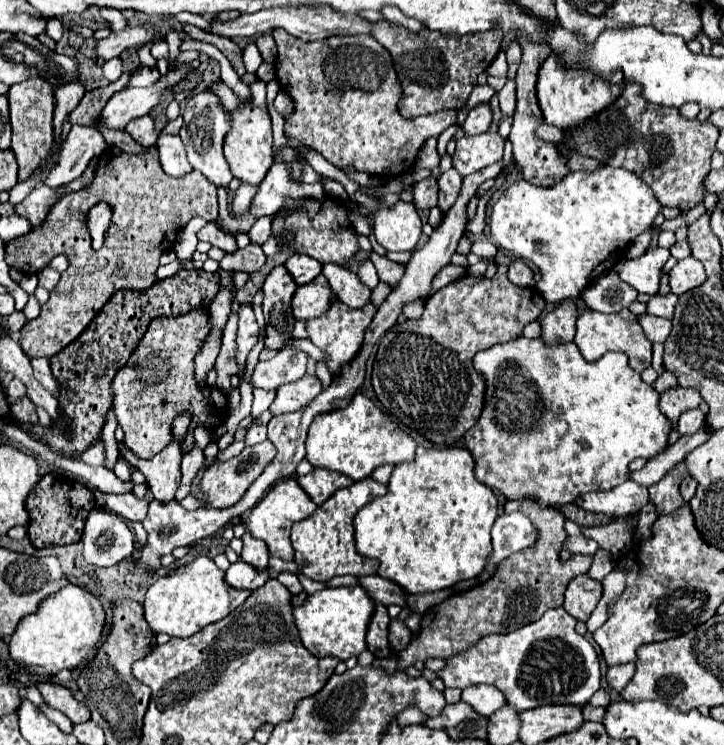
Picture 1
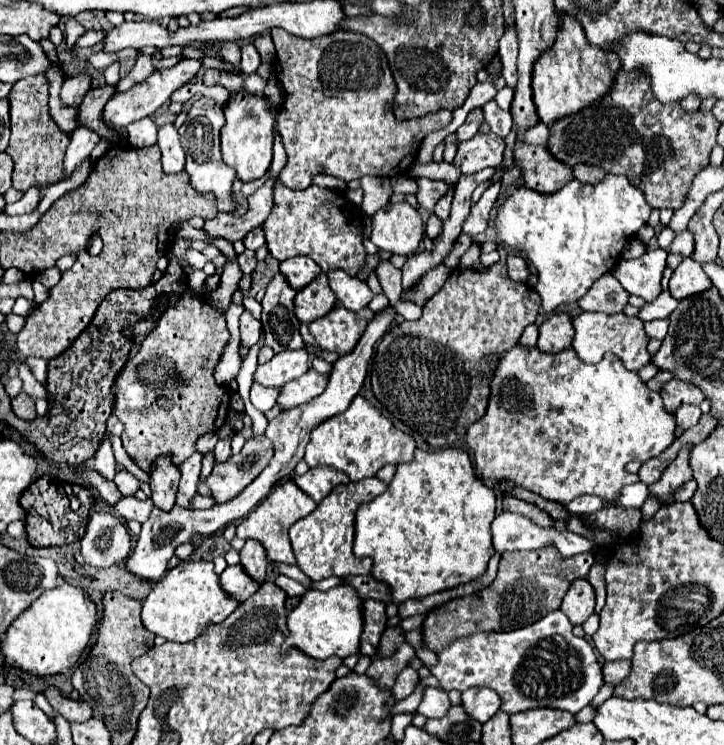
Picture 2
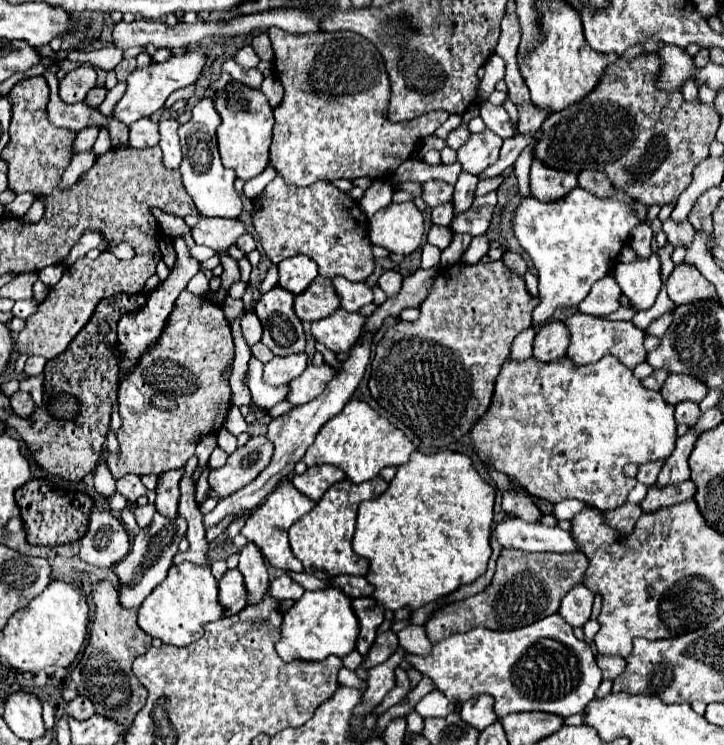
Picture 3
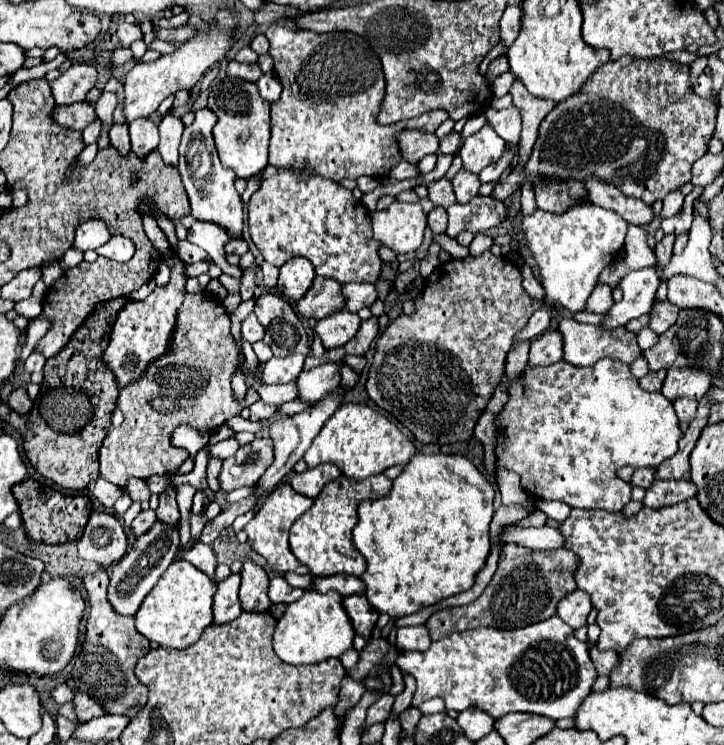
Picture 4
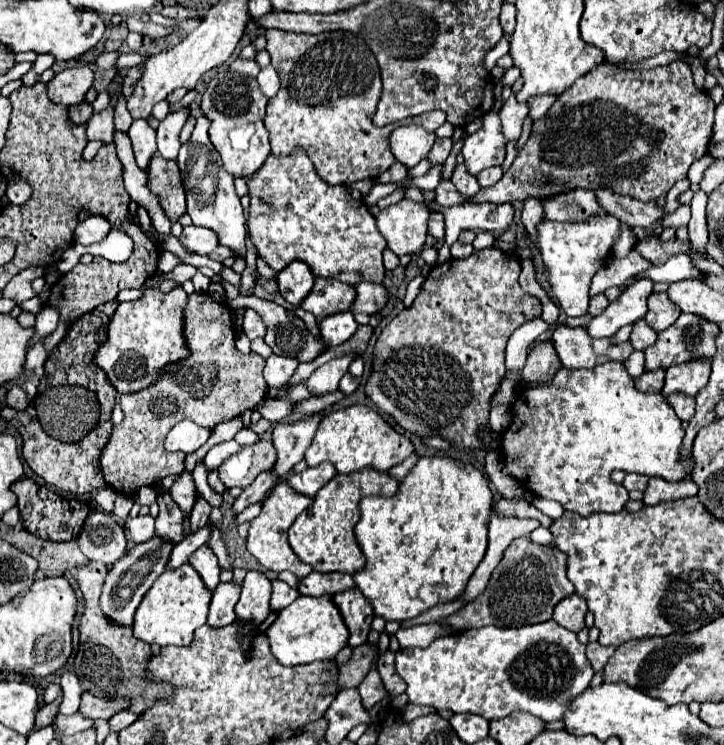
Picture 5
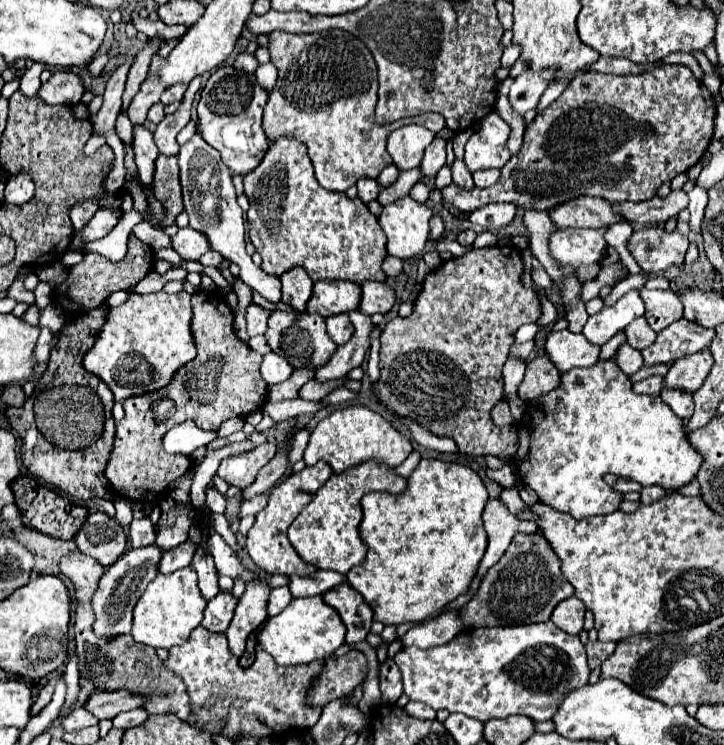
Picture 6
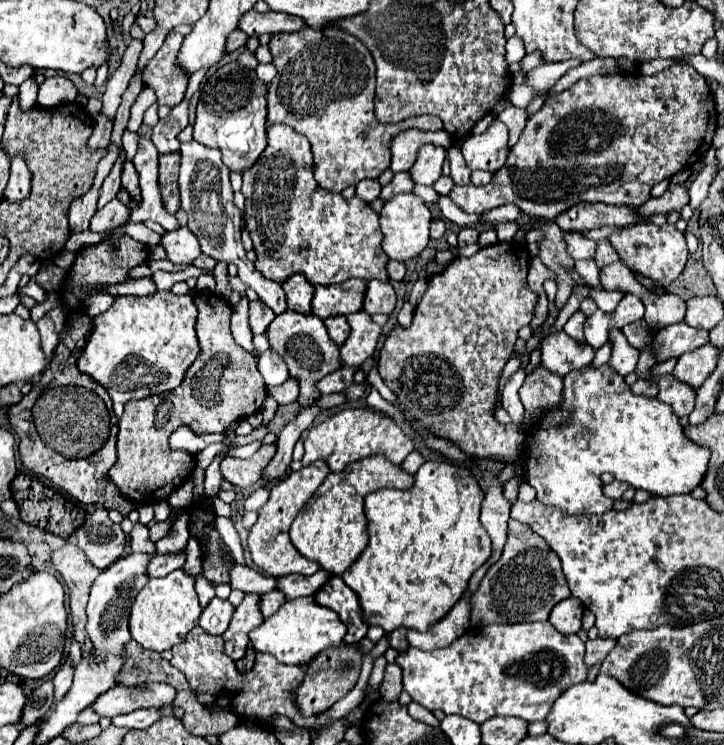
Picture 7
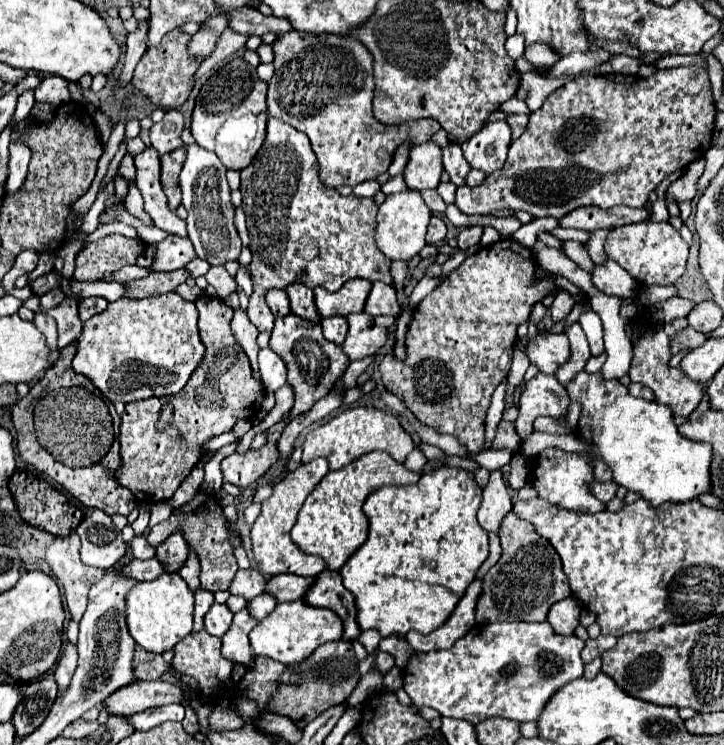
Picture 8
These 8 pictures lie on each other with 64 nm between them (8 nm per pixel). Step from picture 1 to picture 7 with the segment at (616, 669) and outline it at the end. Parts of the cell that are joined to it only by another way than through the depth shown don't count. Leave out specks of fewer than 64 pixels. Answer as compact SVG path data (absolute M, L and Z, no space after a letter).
M596 638L596 640L588 640L586 642L586 666L594 666L594 664L600 664L616 646L616 640L602 640L602 638Z

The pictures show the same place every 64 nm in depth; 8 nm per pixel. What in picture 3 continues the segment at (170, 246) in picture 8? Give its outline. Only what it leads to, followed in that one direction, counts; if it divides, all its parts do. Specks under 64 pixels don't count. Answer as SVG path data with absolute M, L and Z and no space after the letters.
M201 217L198 226L192 228L191 236L196 244L210 246L220 254L222 250L228 250L228 246L232 246L245 232L245 225L239 219Z

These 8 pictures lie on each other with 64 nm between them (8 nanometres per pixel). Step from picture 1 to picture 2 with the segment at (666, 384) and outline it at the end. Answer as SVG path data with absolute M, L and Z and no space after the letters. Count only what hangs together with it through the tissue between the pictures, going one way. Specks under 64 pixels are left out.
M660 370L650 382L648 382L648 388L650 390L654 390L654 392L660 392L662 388L664 388L664 384L666 382L670 382L674 376L672 376L672 372L666 372L666 370Z

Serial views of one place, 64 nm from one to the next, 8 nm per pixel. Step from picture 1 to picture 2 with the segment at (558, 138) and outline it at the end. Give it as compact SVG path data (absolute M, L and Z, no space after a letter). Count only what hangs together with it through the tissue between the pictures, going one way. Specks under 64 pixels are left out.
M540 122L540 124L536 124L536 126L528 132L526 142L530 142L530 144L546 144L548 138L550 138L550 128Z

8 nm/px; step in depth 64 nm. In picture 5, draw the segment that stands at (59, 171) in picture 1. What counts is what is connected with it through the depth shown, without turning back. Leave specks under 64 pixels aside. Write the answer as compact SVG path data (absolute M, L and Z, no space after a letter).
M110 94L112 98L112 106L100 114L94 114L88 124L86 124L86 136L88 140L100 140L100 142L113 143L114 141L114 122L112 122L112 116L114 116L114 104L116 104L116 96Z

